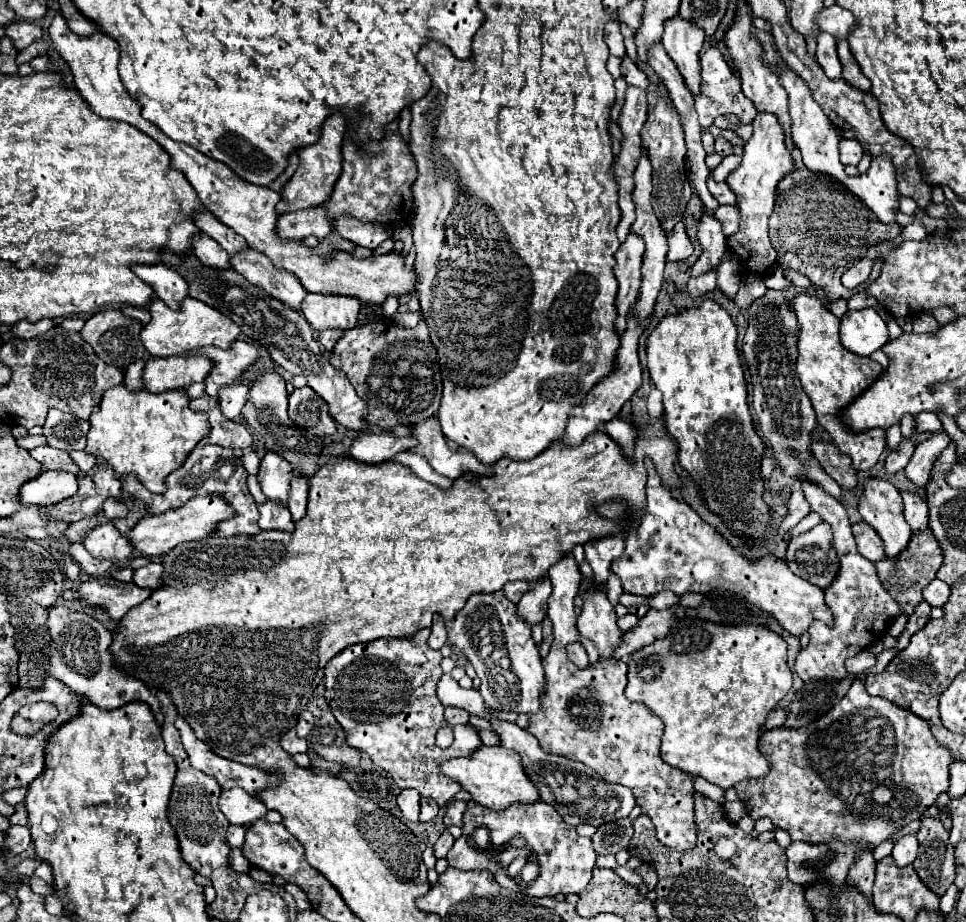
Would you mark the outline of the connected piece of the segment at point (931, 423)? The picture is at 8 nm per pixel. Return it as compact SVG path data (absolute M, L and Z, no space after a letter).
M921 412L919 416L915 416L915 432L923 434L923 432L939 432L943 430L939 418L933 412Z

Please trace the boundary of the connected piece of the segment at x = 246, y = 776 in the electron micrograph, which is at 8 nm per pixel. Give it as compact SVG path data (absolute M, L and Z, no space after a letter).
M181 716L175 720L175 728L181 734L181 742L185 746L185 752L189 754L191 766L213 776L223 790L239 786L239 788L247 790L249 794L255 794L259 790L273 788L281 782L281 776L277 772L267 774L259 768L231 762L231 760L225 760L225 758L213 754L211 750L207 750L207 746L201 740L195 738L191 726Z

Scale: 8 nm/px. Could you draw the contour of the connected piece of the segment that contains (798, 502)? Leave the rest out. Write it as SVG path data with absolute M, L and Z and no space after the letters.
M795 482L795 488L793 488L793 494L791 494L791 500L789 500L787 508L789 508L789 512L787 512L787 516L783 518L783 522L779 526L779 534L791 530L801 518L805 518L811 512L811 506L807 504L807 500L803 496L803 490L799 488L797 482Z

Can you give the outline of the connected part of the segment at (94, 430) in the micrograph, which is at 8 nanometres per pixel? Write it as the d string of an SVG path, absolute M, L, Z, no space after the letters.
M119 384L115 388L109 388L103 394L103 400L99 404L99 412L91 414L91 430L87 434L87 454L93 454L97 458L99 466L111 466L115 474L127 476L135 474L135 478L149 490L149 492L165 492L165 478L179 466L183 466L183 460L189 456L189 452L197 446L203 436L209 432L209 420L205 412L193 412L189 408L189 398L181 390L169 390L161 394L151 394L147 390L129 392L125 384Z

